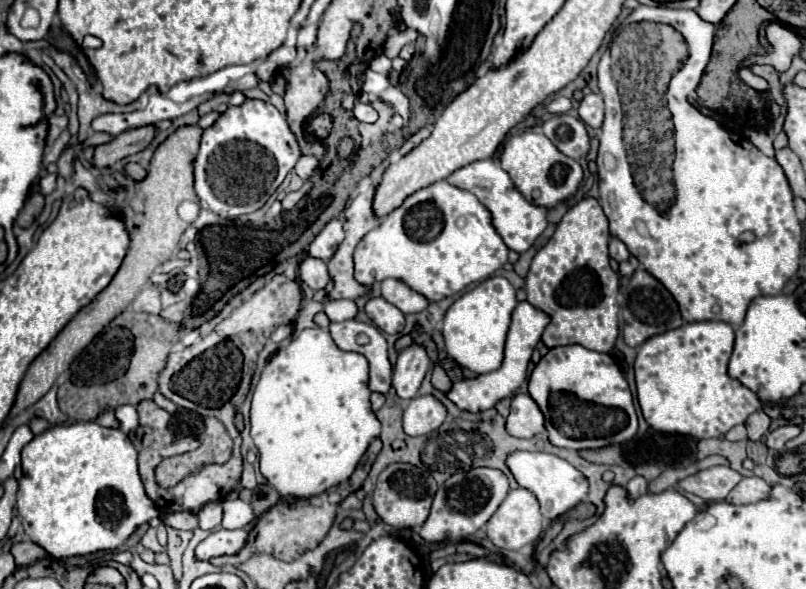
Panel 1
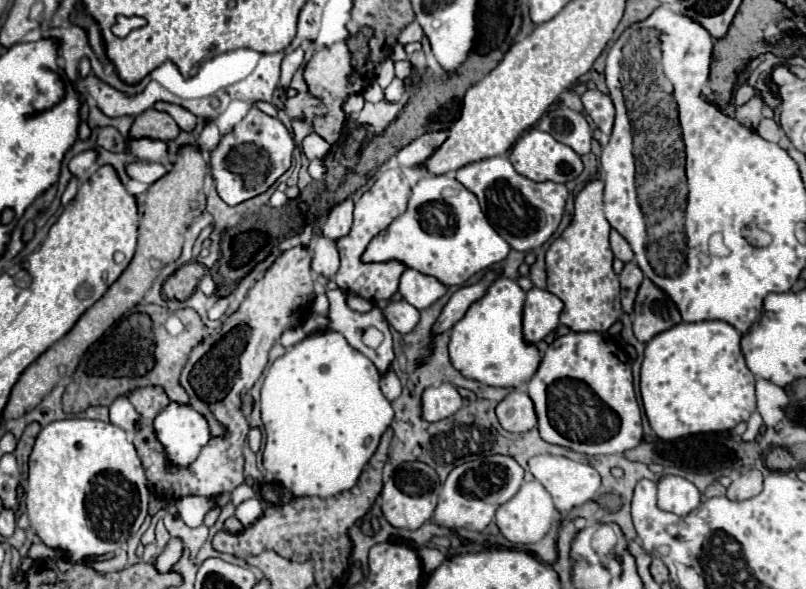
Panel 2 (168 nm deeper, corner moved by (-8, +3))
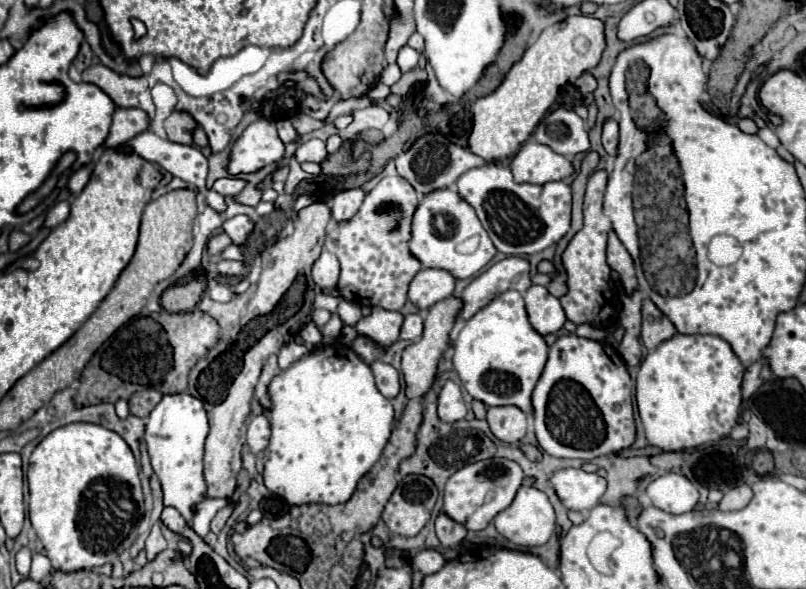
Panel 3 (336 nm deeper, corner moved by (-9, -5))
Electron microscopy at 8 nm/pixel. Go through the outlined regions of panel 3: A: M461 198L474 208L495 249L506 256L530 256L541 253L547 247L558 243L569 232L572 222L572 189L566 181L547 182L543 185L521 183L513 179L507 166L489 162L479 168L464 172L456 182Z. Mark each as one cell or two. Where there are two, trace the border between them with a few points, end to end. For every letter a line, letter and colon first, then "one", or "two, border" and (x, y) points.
A: one

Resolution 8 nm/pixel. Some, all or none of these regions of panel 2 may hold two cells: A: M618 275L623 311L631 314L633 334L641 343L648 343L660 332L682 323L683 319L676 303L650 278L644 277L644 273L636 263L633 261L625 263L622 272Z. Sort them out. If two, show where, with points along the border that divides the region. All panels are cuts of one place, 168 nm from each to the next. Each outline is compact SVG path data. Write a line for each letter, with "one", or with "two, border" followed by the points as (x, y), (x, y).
A: two, border (644, 277), (636, 291), (631, 313)

